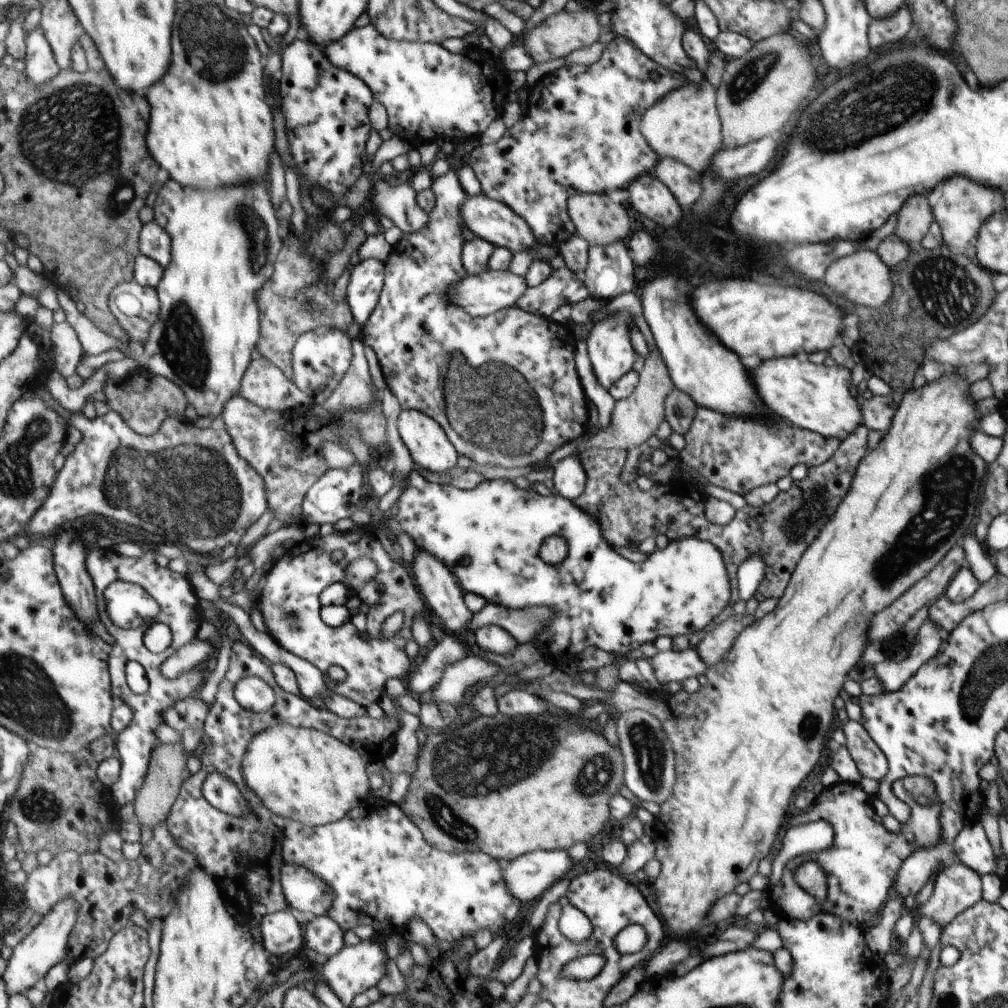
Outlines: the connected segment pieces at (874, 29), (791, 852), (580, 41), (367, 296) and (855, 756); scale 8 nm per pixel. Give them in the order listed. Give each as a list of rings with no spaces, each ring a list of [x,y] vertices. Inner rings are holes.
[[[904,3],[891,16],[884,19],[872,20],[869,32],[871,50],[879,48],[883,44],[895,44],[901,38],[905,38],[905,34],[907,34],[912,25],[910,12],[911,10]]]
[[[825,820],[807,822],[807,824],[797,824],[787,828],[779,854],[775,856],[771,865],[771,874],[769,874],[768,884],[777,884],[783,871],[783,866],[789,860],[803,858],[810,853],[821,852],[831,846],[833,839],[833,830],[831,824]]]
[[[583,8],[581,11],[557,12],[553,16],[547,16],[545,20],[539,22],[537,28],[529,30],[529,32],[520,32],[520,35],[515,38],[521,43],[521,46],[527,50],[527,54],[531,56],[533,64],[555,60],[555,58],[566,57],[569,52],[573,52],[575,48],[581,46],[591,46],[599,34],[601,34],[601,26],[597,22],[597,13],[591,9]]]
[[[371,258],[360,260],[350,272],[346,300],[350,305],[354,322],[360,327],[367,321],[371,310],[377,304],[383,280],[383,262]]]
[[[849,720],[843,723],[843,726],[839,727],[845,738],[844,746],[849,754],[849,757],[853,760],[853,764],[855,764],[857,772],[859,772],[861,777],[880,781],[887,771],[886,759],[881,753],[881,750],[879,750],[879,748],[877,748],[877,746],[873,743],[873,740],[871,740],[869,734],[863,730],[863,726],[861,726],[860,723]]]

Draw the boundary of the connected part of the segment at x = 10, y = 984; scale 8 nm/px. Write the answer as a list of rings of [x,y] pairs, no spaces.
[[[67,898],[44,916],[42,922],[11,951],[12,956],[5,964],[2,975],[9,995],[27,994],[39,980],[49,974],[53,966],[66,958],[70,951],[71,932],[74,932],[75,924],[78,924],[78,915],[79,902]]]

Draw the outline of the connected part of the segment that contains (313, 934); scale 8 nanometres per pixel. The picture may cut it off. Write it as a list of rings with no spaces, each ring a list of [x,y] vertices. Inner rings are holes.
[[[317,916],[305,926],[305,947],[330,959],[346,948],[343,935],[342,926],[331,917]]]

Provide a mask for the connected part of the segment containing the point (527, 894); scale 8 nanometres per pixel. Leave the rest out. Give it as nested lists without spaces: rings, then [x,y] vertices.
[[[564,849],[529,852],[501,866],[511,896],[525,903],[542,896],[541,892],[563,878],[574,863]]]

